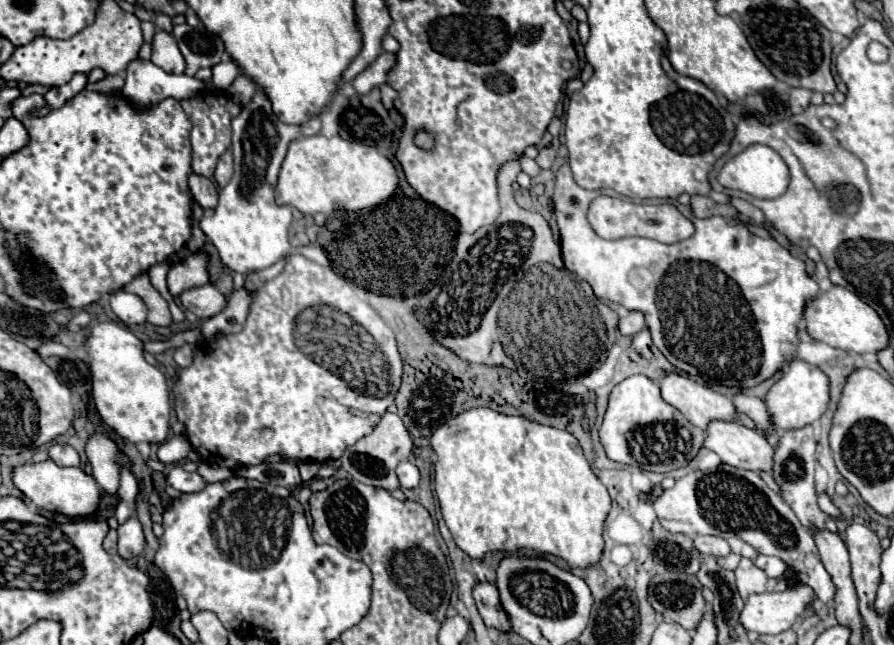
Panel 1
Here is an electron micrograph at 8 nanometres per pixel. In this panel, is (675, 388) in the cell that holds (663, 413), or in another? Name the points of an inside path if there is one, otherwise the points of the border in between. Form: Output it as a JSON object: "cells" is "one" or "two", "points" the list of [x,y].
{"cells":"two","points":[[658,381],[663,400],[677,408],[694,427],[700,428],[705,432]]}

